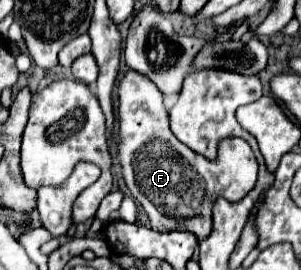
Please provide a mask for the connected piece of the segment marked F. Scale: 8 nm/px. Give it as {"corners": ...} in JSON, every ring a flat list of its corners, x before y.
{"corners":[[129,71,119,79,119,161,125,183,151,219,153,231,191,231,199,239,211,231,211,207,217,197,241,199,257,181,257,159,243,139,223,139,219,161,207,161,177,141,169,129,163,95,147,77]]}

